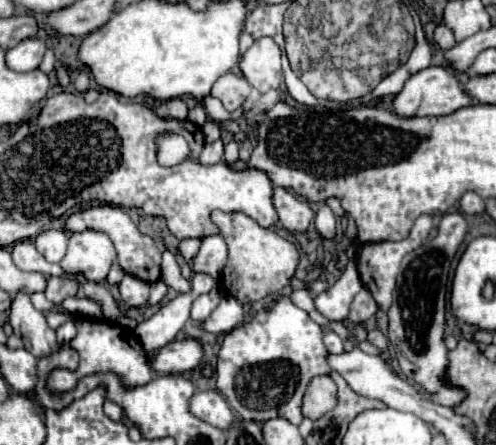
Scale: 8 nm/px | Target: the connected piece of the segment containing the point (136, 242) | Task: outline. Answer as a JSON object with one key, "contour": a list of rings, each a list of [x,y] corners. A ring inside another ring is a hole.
{"contour":[[[93,206],[89,210],[75,212],[73,216],[67,218],[65,228],[71,232],[97,230],[97,232],[107,234],[111,238],[111,242],[115,244],[119,266],[127,274],[131,274],[131,276],[135,276],[147,284],[153,284],[161,278],[161,252],[157,250],[155,242],[147,234],[139,232],[139,228],[133,224],[133,220],[123,212],[123,208],[119,208],[119,206]]]}

